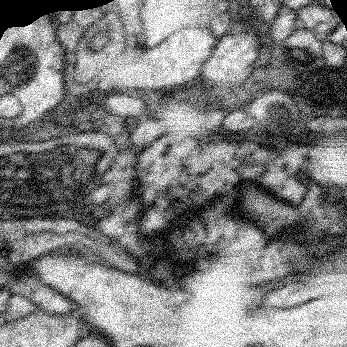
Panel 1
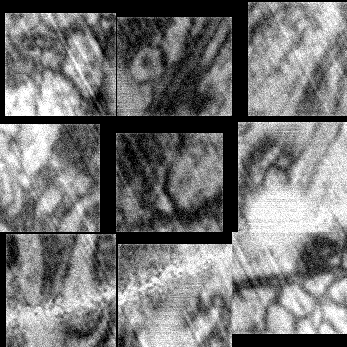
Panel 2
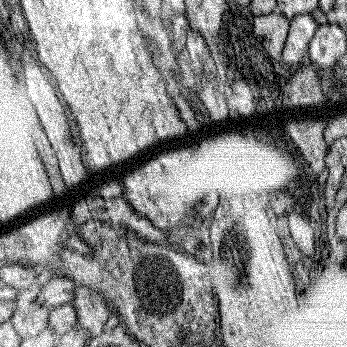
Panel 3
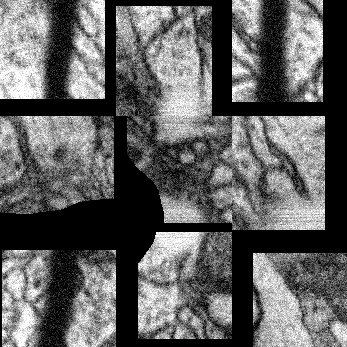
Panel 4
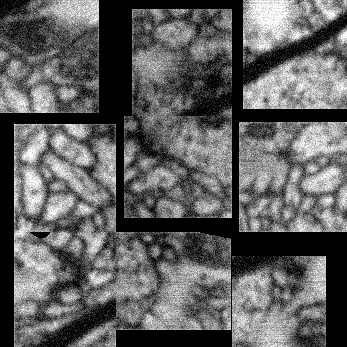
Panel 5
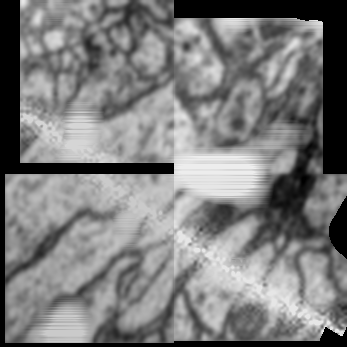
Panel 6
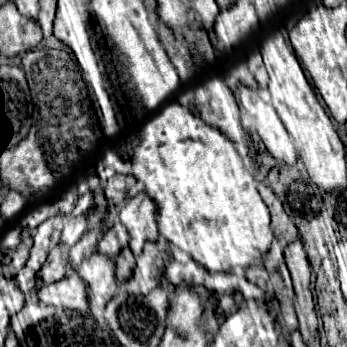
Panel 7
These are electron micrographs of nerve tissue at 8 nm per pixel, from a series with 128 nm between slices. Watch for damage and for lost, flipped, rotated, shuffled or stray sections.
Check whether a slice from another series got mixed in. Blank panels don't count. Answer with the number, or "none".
5

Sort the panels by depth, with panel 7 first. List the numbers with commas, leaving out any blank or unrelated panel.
7, 6, 4, 3, 2, 1

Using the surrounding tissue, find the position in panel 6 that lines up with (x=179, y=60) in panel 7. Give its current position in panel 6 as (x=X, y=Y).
(x=43, y=258)

